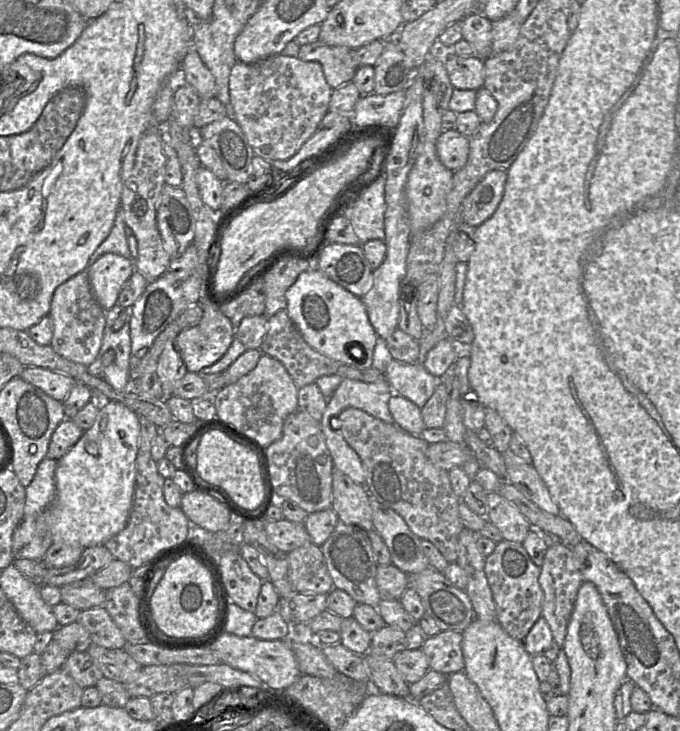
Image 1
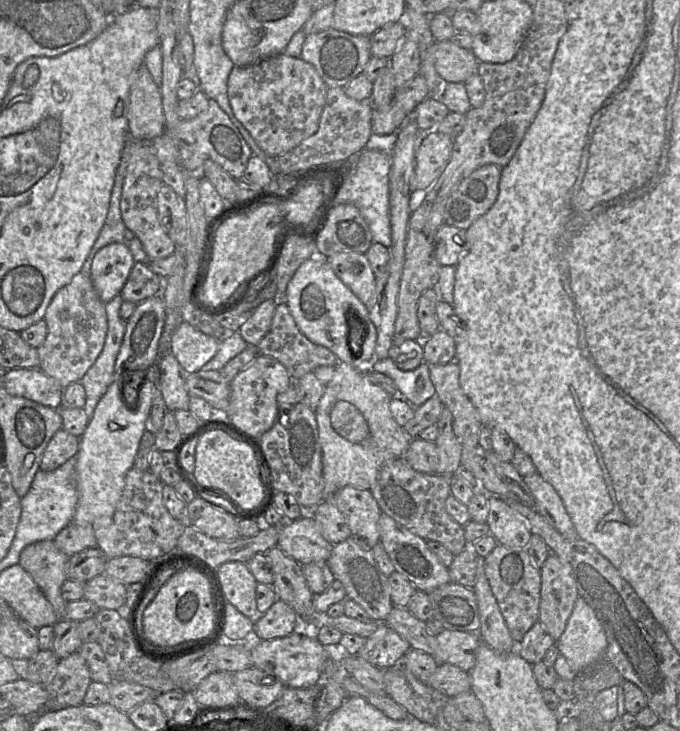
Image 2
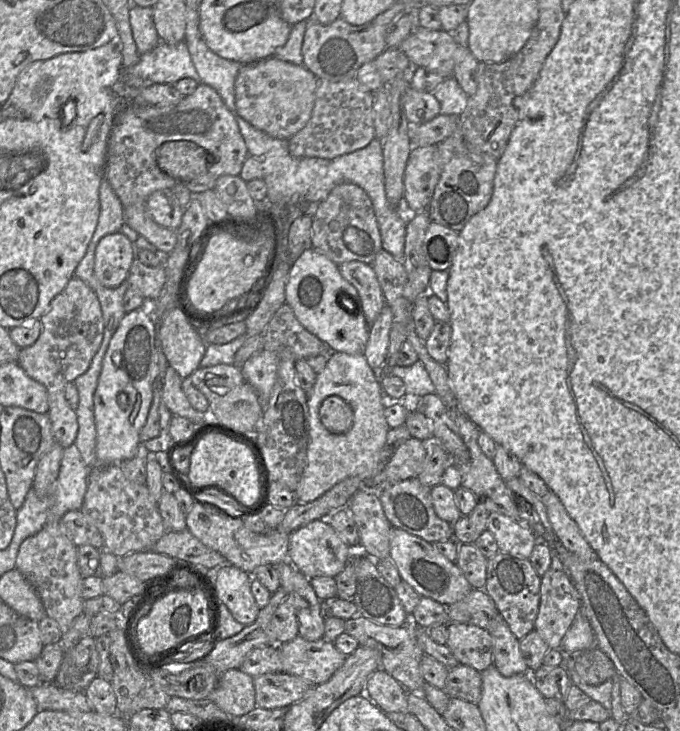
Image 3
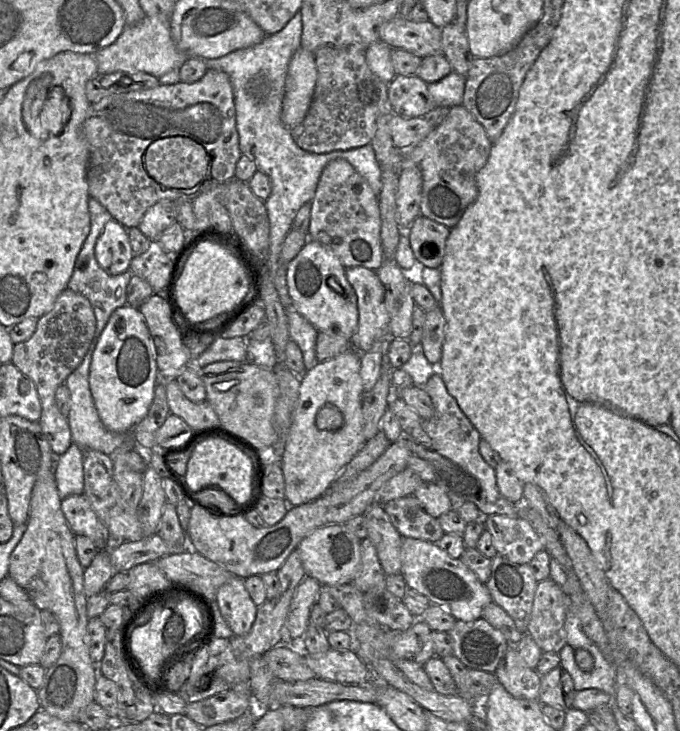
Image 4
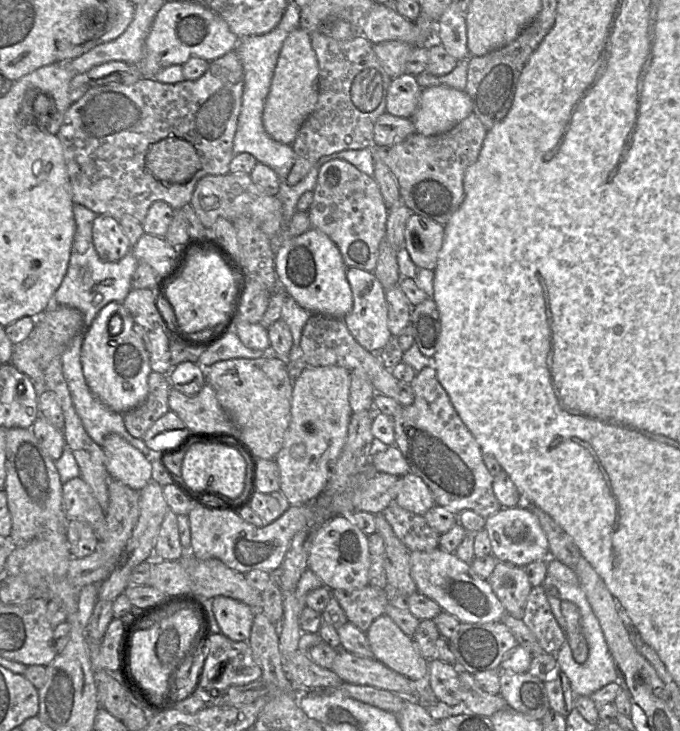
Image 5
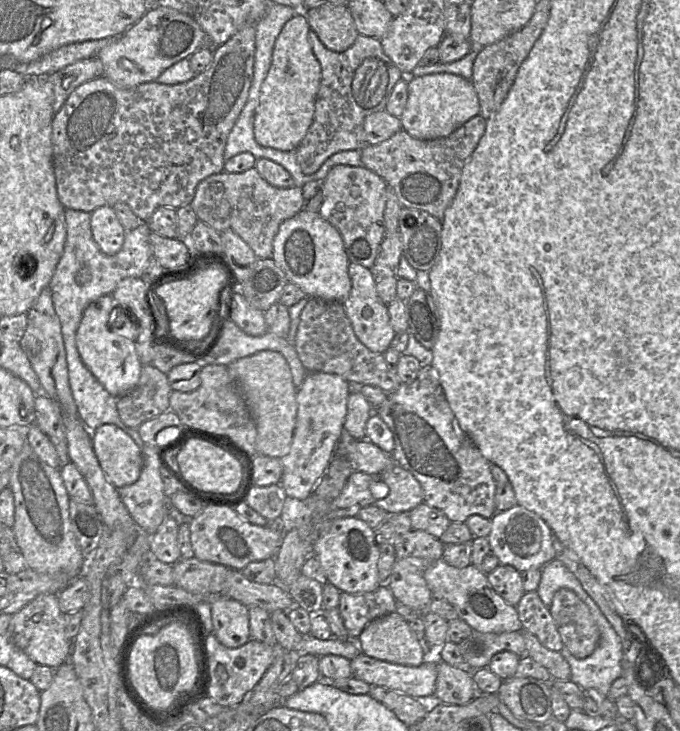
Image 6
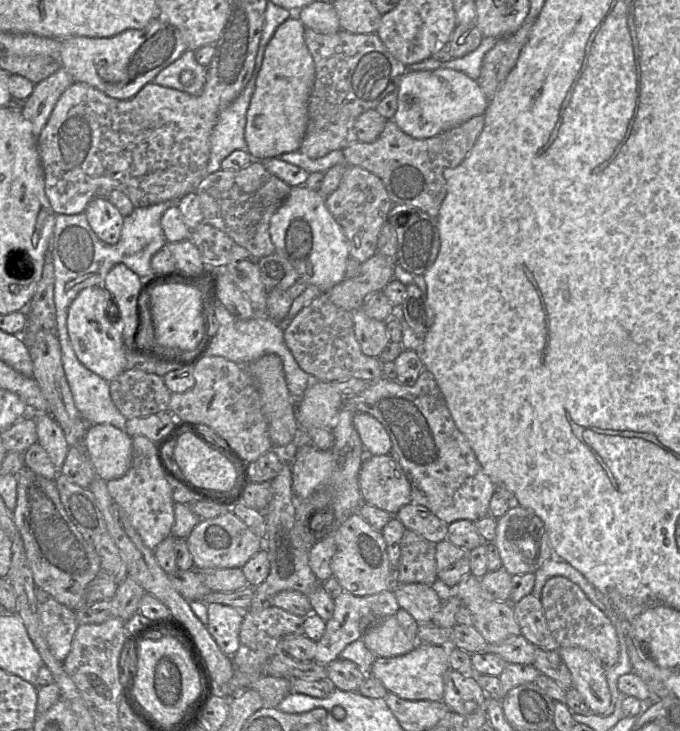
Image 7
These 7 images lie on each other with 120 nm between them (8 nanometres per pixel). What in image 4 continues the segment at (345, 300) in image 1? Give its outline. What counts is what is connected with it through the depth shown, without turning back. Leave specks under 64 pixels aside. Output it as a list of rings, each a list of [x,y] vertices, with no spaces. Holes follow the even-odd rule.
[[[309,238],[298,255],[288,263],[286,281],[295,309],[318,331],[334,332],[352,338],[358,328],[357,296],[346,278],[346,268],[331,249],[326,249],[321,243]],[[330,277],[337,279],[343,289],[342,293],[334,291],[327,284]]]

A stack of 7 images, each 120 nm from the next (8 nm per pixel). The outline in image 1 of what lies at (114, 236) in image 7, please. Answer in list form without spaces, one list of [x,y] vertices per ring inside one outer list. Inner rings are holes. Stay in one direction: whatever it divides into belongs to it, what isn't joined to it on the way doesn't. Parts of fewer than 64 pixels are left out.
[[[114,253],[103,254],[87,268],[93,294],[105,311],[117,305],[119,293],[134,271],[134,261]]]

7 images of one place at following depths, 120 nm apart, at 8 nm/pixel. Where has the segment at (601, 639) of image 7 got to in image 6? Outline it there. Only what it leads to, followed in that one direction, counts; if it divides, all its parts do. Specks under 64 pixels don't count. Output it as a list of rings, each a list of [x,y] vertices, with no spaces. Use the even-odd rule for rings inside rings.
[[[567,588],[557,590],[549,607],[562,642],[578,659],[590,656],[596,649],[600,631],[589,607]]]

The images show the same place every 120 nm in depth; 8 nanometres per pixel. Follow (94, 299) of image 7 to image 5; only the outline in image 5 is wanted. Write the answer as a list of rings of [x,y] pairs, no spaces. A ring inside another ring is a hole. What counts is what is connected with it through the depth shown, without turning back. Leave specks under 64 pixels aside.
[[[122,302],[104,306],[87,329],[81,347],[81,363],[87,385],[92,393],[115,412],[124,414],[141,405],[148,395],[148,376],[152,372],[149,353],[139,327]]]

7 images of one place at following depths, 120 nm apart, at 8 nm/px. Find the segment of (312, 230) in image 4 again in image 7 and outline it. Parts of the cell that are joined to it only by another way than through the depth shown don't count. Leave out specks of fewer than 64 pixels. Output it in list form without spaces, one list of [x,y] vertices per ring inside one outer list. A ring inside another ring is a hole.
[[[349,165],[338,187],[325,199],[325,203],[347,238],[349,255],[356,258],[360,263],[371,258],[377,252],[378,236],[394,204],[382,180],[362,167]]]

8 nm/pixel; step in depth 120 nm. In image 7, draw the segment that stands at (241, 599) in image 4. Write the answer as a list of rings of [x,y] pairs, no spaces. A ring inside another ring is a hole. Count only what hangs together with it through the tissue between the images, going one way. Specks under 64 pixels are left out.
[[[208,603],[207,629],[221,651],[229,657],[239,648],[239,632],[244,611],[221,603]]]

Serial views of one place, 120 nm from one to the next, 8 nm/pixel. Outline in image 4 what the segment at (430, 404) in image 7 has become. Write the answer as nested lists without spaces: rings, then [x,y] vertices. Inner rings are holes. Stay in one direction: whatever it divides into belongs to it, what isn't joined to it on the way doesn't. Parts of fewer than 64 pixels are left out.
[[[435,373],[428,379],[424,390],[433,402],[434,415],[422,420],[421,425],[410,434],[402,431],[402,436],[410,440],[410,449],[414,455],[433,466],[435,483],[448,495],[452,509],[457,510],[464,502],[472,502],[480,510],[481,517],[496,514],[518,517],[519,504],[512,503],[501,494],[495,470],[480,455],[481,434],[450,395],[440,373]]]

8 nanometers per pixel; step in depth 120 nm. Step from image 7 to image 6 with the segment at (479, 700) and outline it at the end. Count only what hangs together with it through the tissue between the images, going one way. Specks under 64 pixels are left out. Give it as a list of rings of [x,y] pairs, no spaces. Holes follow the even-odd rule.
[[[443,661],[436,664],[437,678],[434,695],[445,704],[465,705],[477,697],[472,671],[453,667]]]

